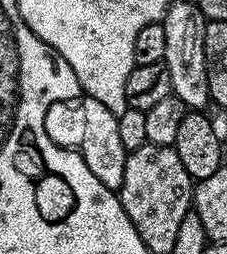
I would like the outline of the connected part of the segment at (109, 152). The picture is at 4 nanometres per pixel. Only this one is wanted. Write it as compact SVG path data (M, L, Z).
M88 95L77 96L71 100L61 100L56 102L48 110L46 122L49 125L50 137L61 148L72 148L81 152L88 170L104 182L104 186L115 190L122 187L124 182L124 162L128 155L124 142L120 142L120 126L118 117L108 110L96 98Z

